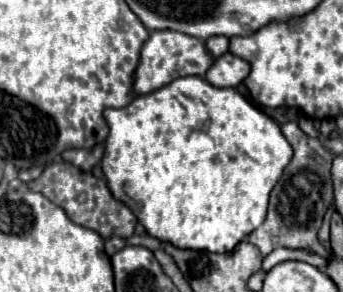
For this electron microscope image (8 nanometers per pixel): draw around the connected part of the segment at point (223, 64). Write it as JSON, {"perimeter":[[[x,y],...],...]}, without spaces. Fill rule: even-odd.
{"perimeter":[[[223,54],[205,72],[205,80],[217,88],[235,88],[249,74],[249,64],[233,54]]]}

